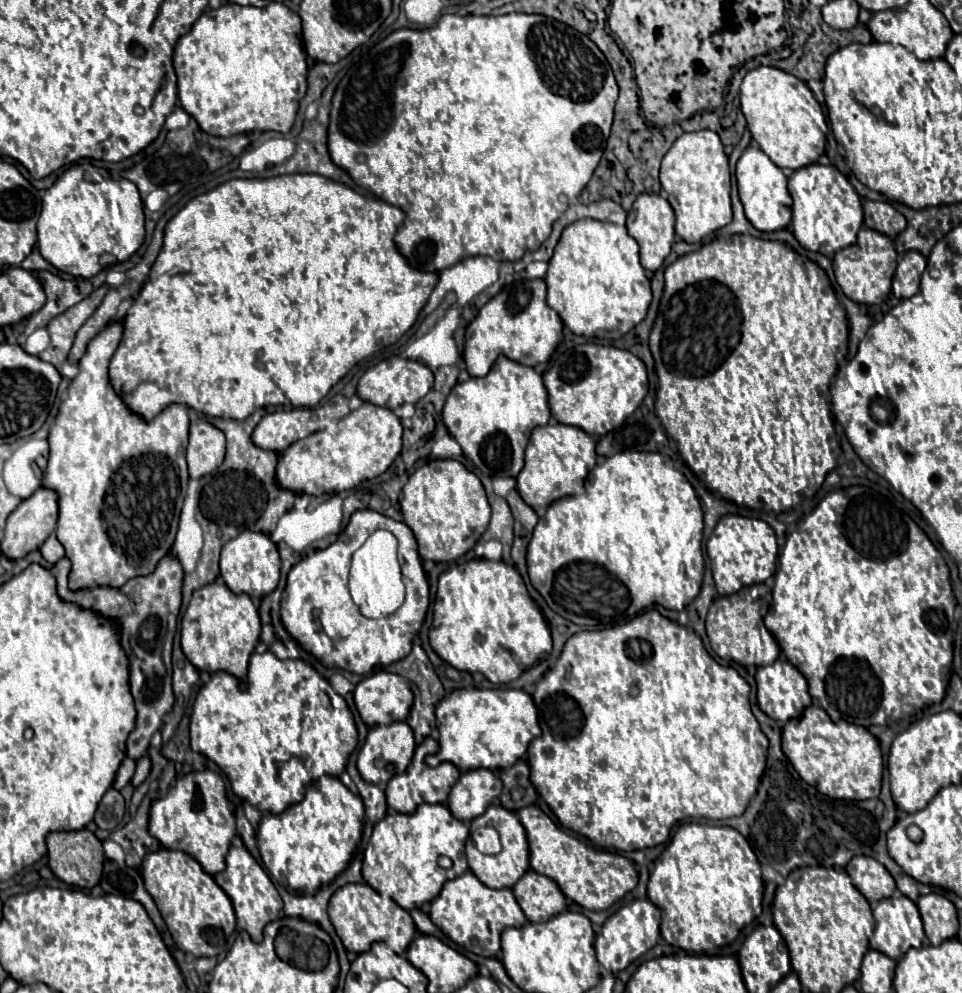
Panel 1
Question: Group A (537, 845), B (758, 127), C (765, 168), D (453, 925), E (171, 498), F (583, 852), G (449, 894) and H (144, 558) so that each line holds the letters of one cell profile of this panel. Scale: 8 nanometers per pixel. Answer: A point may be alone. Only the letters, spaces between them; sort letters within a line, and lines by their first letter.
A F
B
C
D G
E H

